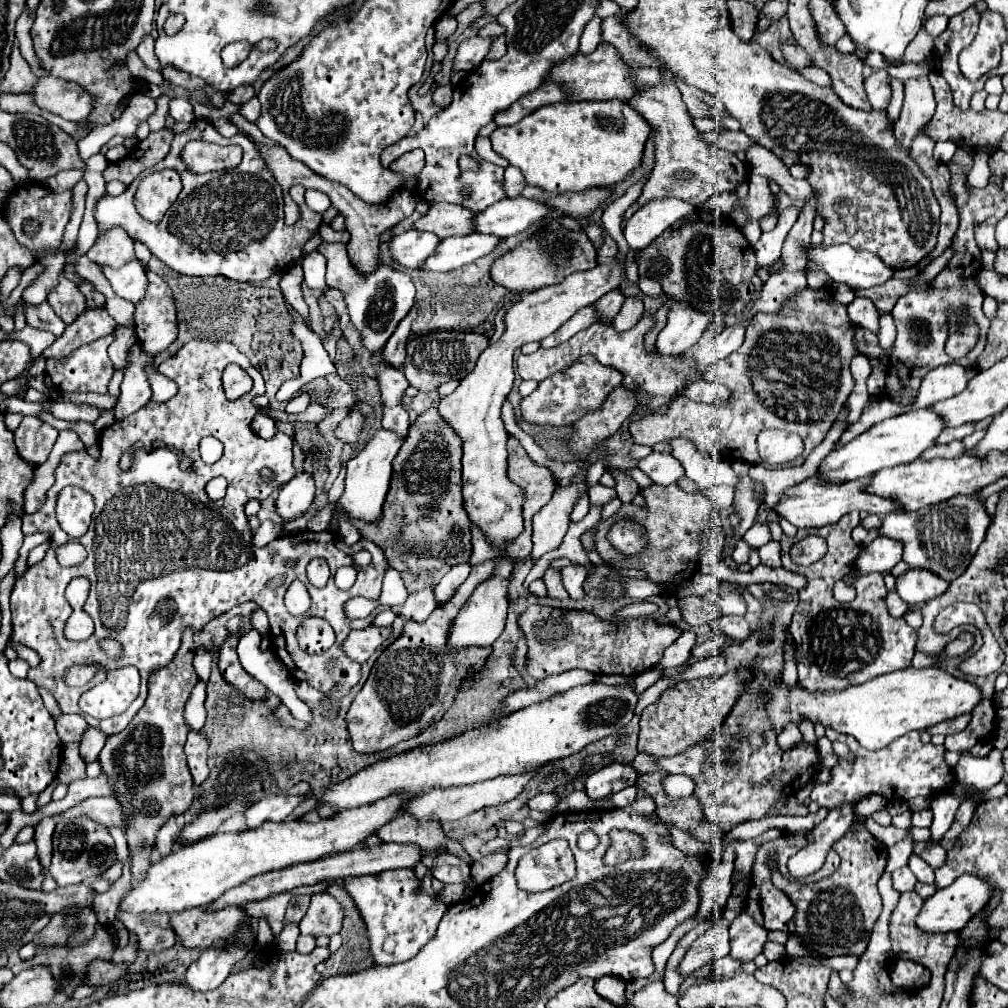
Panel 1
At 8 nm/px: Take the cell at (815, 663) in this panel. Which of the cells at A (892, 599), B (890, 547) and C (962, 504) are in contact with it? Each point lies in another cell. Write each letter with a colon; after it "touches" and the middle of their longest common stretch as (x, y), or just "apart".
A: touches (887, 609)
B: touches (868, 574)
C: touches (852, 537)

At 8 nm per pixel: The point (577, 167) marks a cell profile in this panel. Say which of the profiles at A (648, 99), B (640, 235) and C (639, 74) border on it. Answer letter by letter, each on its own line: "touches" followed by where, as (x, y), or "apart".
A: touches (641, 116)
B: apart
C: touches (597, 100)

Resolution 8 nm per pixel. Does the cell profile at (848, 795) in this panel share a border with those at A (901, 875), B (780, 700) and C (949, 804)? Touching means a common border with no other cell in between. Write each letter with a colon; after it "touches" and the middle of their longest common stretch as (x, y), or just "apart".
A: apart
B: touches (890, 742)
C: touches (939, 794)

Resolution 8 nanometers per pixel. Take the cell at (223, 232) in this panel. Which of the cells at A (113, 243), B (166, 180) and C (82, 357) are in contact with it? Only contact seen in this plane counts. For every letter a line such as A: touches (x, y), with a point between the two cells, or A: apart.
A: touches (121, 228)
B: touches (172, 202)
C: apart

